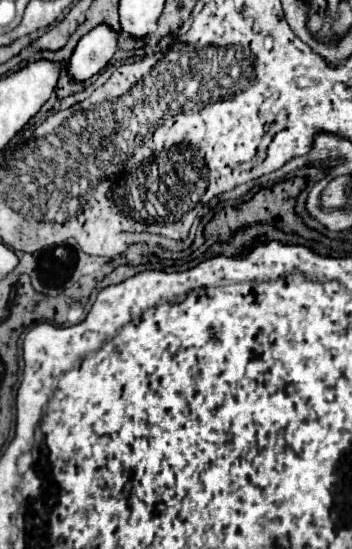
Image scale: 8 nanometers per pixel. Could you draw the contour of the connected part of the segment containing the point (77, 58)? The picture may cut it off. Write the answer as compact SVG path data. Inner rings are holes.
M100 23L96 25L88 35L84 35L78 41L78 47L74 49L68 73L76 81L86 81L100 73L112 59L118 45L118 31L114 31L110 25Z

